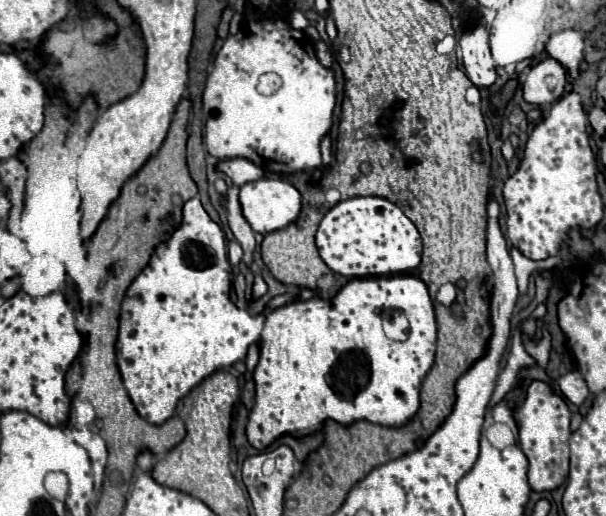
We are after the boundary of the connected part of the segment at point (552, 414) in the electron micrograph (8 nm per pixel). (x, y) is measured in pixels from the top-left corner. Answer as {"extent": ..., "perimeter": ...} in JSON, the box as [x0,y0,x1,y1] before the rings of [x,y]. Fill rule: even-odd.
{"extent":[516,381,570,491],"perimeter":[[[532,381],[524,403],[516,409],[520,427],[520,447],[528,457],[528,483],[534,491],[552,491],[568,477],[568,439],[570,439],[570,411],[566,401],[554,395],[552,387],[542,381]]]}

